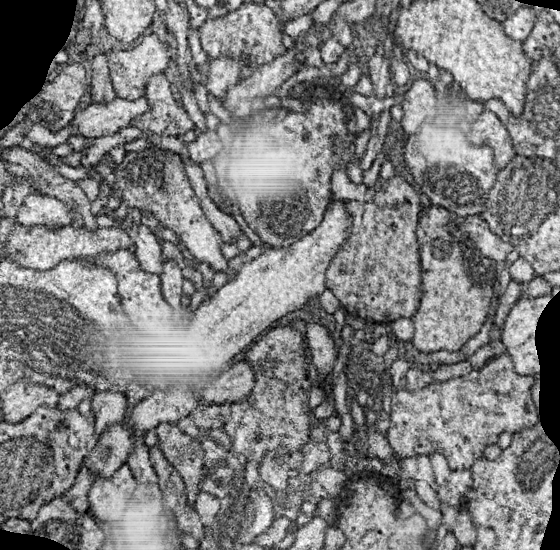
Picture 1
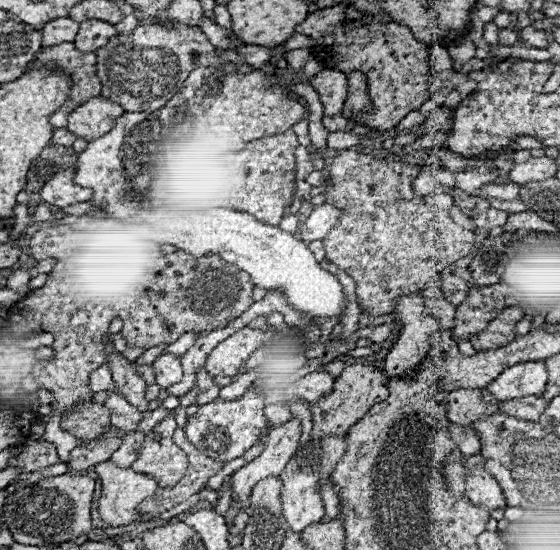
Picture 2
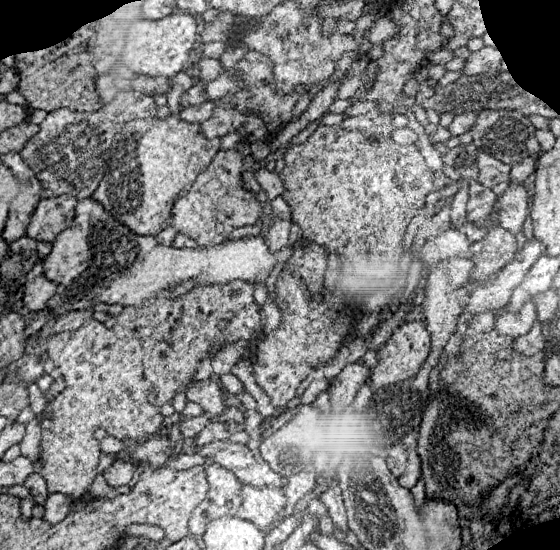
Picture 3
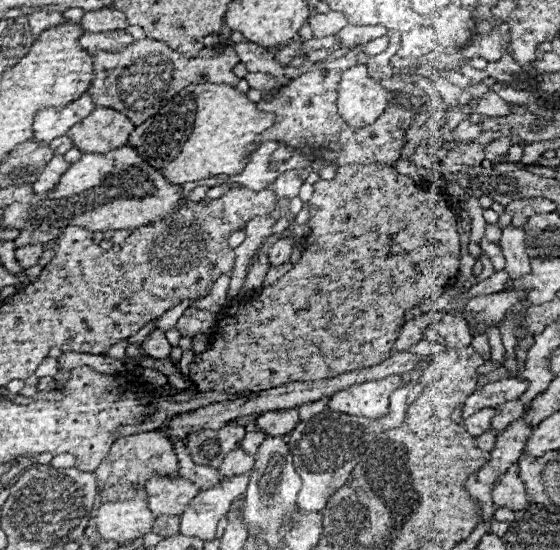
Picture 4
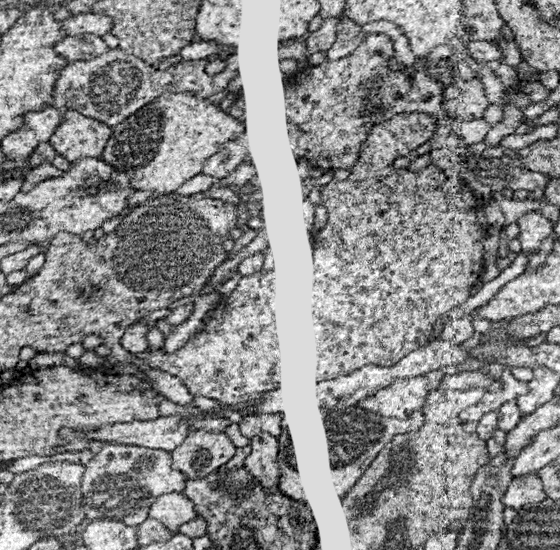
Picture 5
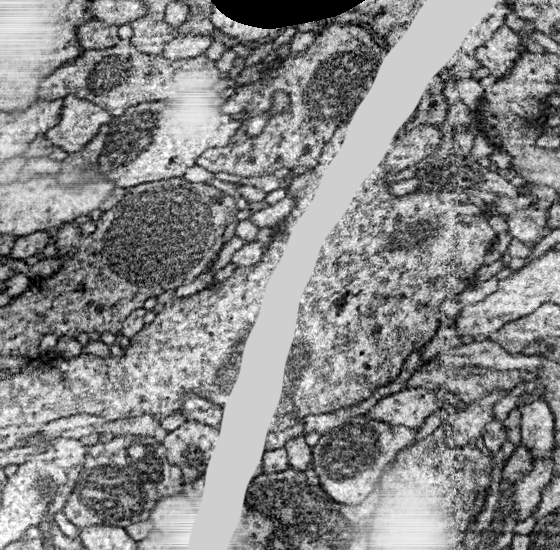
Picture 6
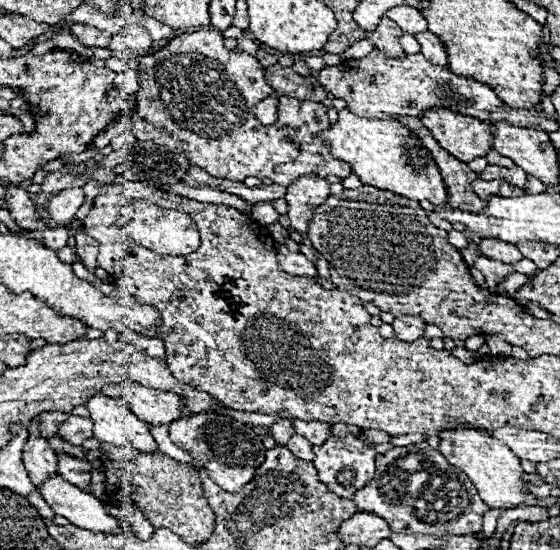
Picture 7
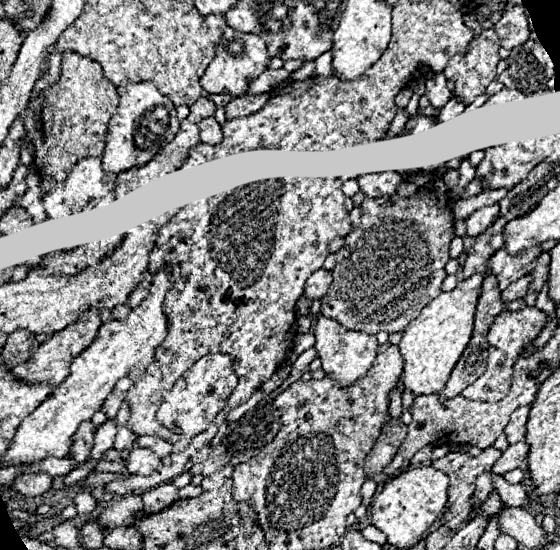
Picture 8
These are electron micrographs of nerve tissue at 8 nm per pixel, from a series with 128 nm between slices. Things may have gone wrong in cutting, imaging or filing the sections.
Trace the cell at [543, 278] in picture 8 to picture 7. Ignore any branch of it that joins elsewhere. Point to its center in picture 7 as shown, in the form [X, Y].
[493, 158]

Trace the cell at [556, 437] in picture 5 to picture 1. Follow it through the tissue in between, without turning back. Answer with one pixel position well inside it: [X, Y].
[59, 534]

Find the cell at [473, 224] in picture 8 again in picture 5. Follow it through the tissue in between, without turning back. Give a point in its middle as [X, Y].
[15, 263]

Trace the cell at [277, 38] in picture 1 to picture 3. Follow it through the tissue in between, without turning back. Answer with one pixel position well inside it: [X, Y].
[157, 345]

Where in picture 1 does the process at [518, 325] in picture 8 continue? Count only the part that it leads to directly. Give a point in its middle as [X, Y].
[486, 129]

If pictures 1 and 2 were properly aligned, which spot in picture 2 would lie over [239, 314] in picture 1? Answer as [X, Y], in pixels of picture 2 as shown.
[329, 303]

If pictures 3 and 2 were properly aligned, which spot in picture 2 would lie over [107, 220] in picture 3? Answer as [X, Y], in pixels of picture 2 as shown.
[147, 152]

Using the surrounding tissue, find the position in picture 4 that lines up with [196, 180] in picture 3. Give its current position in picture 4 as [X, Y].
[244, 154]

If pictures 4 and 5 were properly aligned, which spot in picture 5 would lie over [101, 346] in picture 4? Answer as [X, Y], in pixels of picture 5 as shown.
[73, 350]

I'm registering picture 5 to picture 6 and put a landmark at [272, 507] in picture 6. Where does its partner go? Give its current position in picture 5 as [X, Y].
[239, 498]

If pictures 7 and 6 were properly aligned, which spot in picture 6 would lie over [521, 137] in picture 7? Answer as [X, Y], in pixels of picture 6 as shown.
[14, 125]

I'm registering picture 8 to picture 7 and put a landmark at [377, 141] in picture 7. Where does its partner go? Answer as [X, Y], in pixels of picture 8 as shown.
[434, 364]

